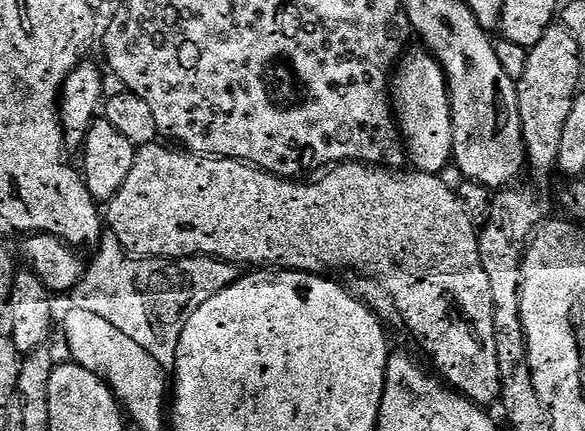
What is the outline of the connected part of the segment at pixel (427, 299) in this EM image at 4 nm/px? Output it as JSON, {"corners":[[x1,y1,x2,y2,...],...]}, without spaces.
{"corners":[[158,141,150,142,148,146,140,146,135,151,135,163,133,164,133,172,129,172,129,176,125,180,125,184,121,184,118,192,111,197,110,202,105,206,105,226,110,234,117,236,120,247,126,253,136,258,166,258,174,260,177,258,198,258,200,255,209,258,219,258,222,262,234,262,240,268,278,268,281,270,302,270,304,274,326,275,327,270,356,270,359,274,364,274,367,278,376,278,379,281,379,286,385,293,391,297,391,302,395,305,397,313,403,317,403,322,407,325,407,330,423,345,428,356,435,361,434,369,445,379,446,385,454,388,464,398,470,398,472,402,487,408,491,403,500,401,503,389,501,388,501,368,497,368,497,336,495,335,495,309,493,308,493,291,489,289,489,276,485,276,485,268,481,268,481,252,479,251,479,230,473,220,469,218,469,212,462,206,462,200,459,199,456,191,450,190,439,179,438,174,423,174,420,170,414,168,388,168,386,166,373,166,365,162,340,162,328,169,326,172,320,173,319,179,316,182,303,183,303,180,293,178,281,178,278,174,271,174,268,170,260,170,259,167,251,165,250,162,239,162,236,158,217,158,205,154,197,154,194,152,184,152,182,149,170,150,167,146,159,146]]}

